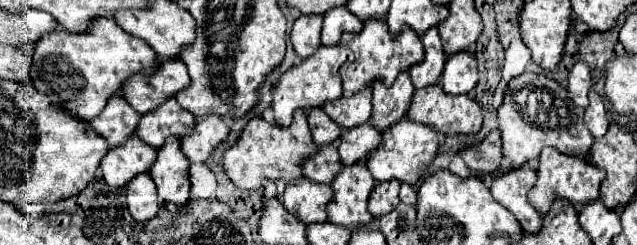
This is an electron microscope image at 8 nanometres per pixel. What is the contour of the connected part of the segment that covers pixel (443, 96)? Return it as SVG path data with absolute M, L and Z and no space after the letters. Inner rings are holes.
M431 85L431 87L417 89L413 93L413 101L411 101L407 117L413 119L413 121L421 121L421 123L433 125L435 131L445 133L445 135L477 133L481 129L481 123L483 123L481 107L477 105L475 99L471 99L469 95L449 95L449 93L443 91L441 85Z

